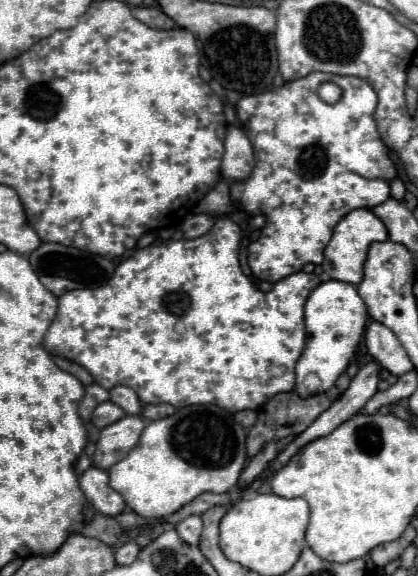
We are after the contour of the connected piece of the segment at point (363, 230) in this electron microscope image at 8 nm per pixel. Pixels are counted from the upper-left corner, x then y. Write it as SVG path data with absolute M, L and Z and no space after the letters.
M358 208L352 210L350 214L346 214L338 226L334 228L332 240L328 242L326 250L324 250L324 262L322 262L322 270L332 278L332 280L340 280L340 282L348 282L348 284L360 284L362 282L362 266L366 262L366 254L372 242L386 242L388 240L388 232L386 226L382 224L382 220L378 220L370 210L366 208Z

